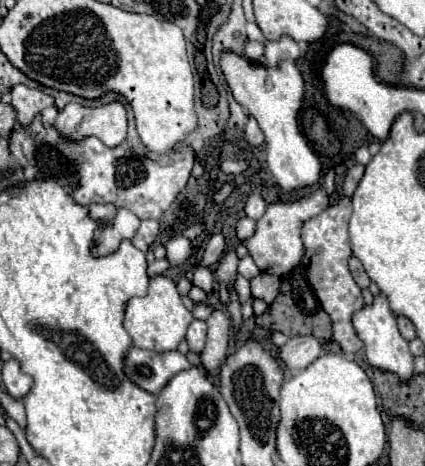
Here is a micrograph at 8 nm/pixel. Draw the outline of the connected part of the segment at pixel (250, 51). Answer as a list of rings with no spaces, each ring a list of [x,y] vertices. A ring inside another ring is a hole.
[[[249,40],[247,46],[245,46],[245,56],[247,56],[249,62],[261,62],[261,58],[263,58],[263,46]]]

